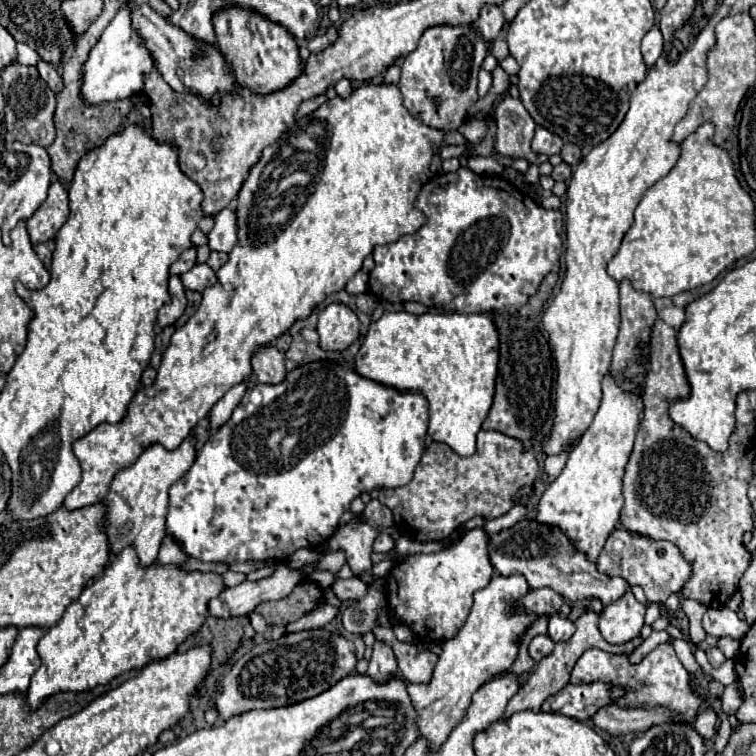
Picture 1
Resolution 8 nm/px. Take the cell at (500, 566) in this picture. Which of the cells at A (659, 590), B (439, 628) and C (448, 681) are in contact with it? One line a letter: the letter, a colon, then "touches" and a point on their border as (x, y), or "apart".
A: touches (613, 576)
B: touches (488, 556)
C: touches (513, 574)

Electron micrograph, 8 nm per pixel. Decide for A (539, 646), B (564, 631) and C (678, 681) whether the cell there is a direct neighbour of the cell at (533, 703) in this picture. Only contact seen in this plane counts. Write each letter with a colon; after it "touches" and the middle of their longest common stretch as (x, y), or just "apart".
A: touches (548, 655)
B: touches (570, 637)
C: touches (586, 650)

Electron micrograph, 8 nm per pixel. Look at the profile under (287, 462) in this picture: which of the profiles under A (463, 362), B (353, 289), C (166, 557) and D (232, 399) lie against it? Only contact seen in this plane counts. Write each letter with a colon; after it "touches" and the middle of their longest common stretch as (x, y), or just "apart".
A: touches (398, 390)
B: apart
C: touches (178, 544)
D: touches (234, 408)

